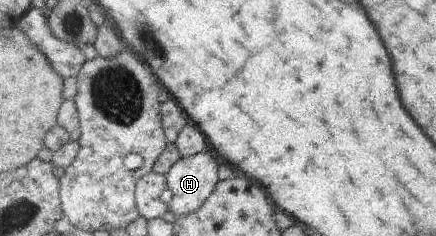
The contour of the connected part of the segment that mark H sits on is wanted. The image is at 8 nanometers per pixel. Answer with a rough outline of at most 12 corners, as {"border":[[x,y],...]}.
{"border":[[207,150],[166,174],[175,218],[196,213],[215,192],[220,165]]}

